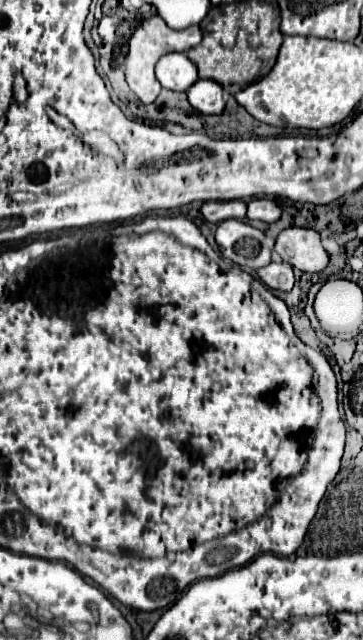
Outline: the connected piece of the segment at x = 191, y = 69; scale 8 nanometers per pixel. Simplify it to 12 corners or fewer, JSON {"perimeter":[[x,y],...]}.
{"perimeter":[[185,52],[159,58],[155,76],[167,90],[185,92],[197,66]]}

